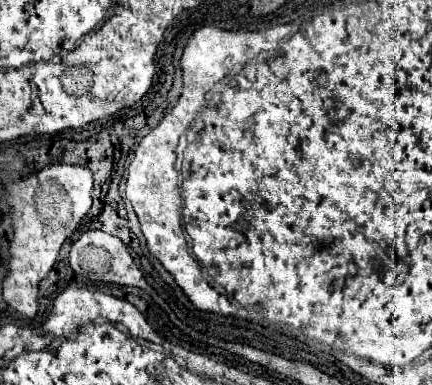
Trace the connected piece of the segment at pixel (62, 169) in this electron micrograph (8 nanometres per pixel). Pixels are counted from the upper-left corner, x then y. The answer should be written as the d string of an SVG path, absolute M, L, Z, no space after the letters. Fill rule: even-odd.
M51 164L41 172L9 180L3 194L11 208L13 242L9 272L3 280L3 300L27 318L37 314L37 286L53 268L63 242L75 232L93 202L93 174L79 164Z

